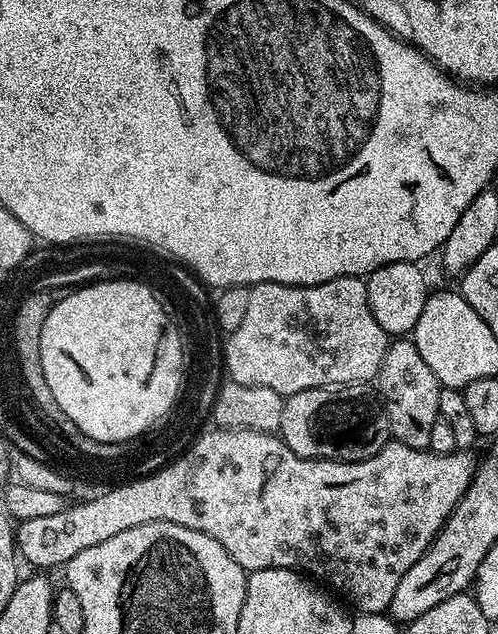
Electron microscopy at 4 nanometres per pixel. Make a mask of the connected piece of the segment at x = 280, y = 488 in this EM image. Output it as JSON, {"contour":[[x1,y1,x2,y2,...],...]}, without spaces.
{"contour":[[217,428,211,431,211,434,200,435,182,455,178,454,153,474,115,485,107,494,102,494,99,498,90,498,87,502,80,503,79,506,67,505,66,509,58,512,56,516,36,516,36,520,18,522,16,550,21,561,31,562,32,565,38,566,34,568,46,568,42,566,62,568,68,560,72,560,72,556,76,556,76,552,84,552,84,548,92,548,104,540,109,540,110,537,116,536,116,532,124,532,124,528,132,528,149,522,171,522,180,524,184,528,192,528,196,532,204,532,204,536,212,536,212,540,216,540,216,544,220,544,224,552,228,552,228,556,232,556,232,560,236,560,236,564,240,564,247,572,264,568,284,568,305,572,315,579,323,578,327,582,325,585,335,595,343,594,355,606,355,611,363,614,380,614,389,611,392,592,396,592,396,584,400,584,404,572,408,572,408,568,412,568,412,564,416,564,416,560,424,556,427,548,434,543,434,537,442,531,442,526,448,520,448,516,452,516,456,504,464,496,476,469,476,458,473,458,473,453,433,454,430,450,413,450,408,448,408,444,393,440,387,442,376,456,368,460,335,462,332,458,296,456,296,452,292,452,292,448,288,448,277,433,261,434,251,430,219,430]]}

